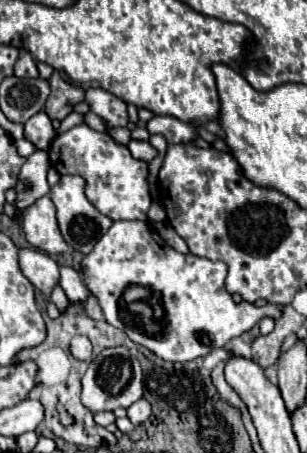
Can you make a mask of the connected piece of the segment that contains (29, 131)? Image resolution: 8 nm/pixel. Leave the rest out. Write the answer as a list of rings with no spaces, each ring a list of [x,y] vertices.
[[[40,112],[36,114],[36,118],[30,118],[26,124],[24,124],[24,136],[26,140],[30,140],[38,150],[46,150],[52,142],[52,138],[56,136],[56,130],[52,128],[52,122],[50,118]]]

